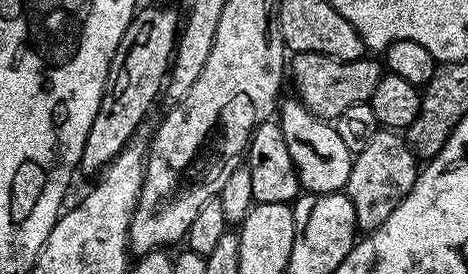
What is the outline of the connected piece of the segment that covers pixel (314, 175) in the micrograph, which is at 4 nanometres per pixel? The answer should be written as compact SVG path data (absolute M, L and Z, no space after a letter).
M296 99L280 102L279 124L283 139L287 139L287 151L291 151L291 159L297 168L298 186L305 193L342 192L351 175L354 154L349 152L343 139L339 139L336 128L330 122L311 115L304 103Z

